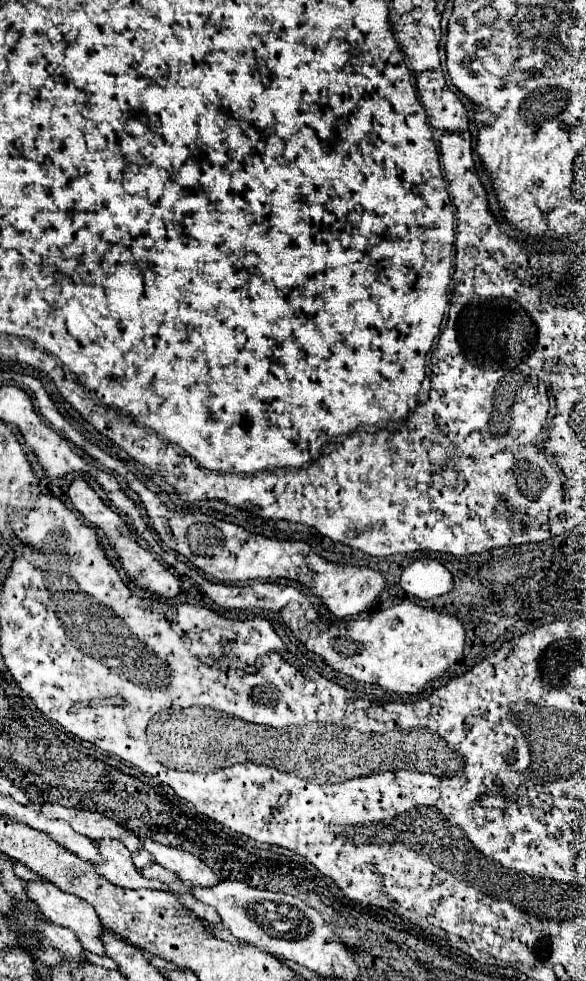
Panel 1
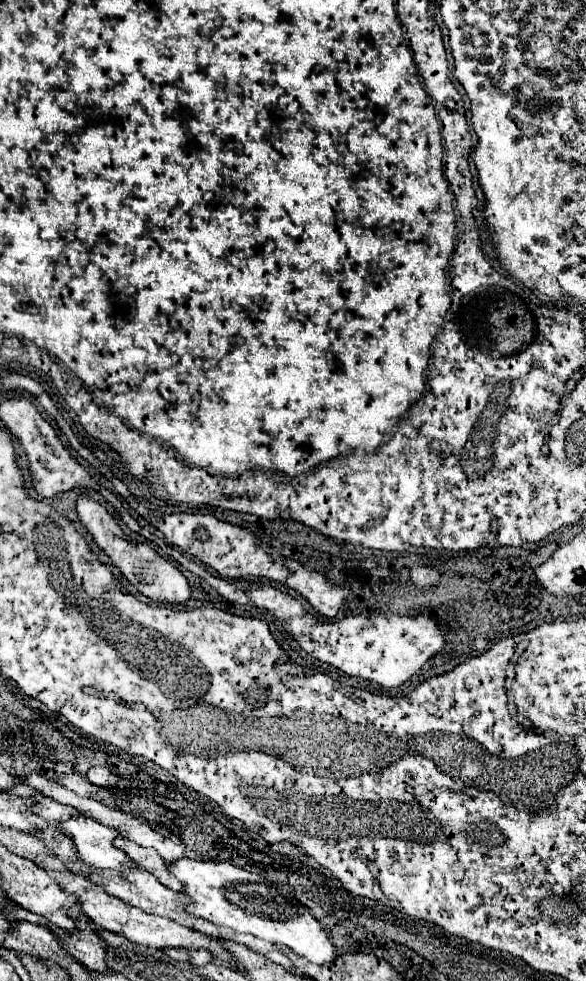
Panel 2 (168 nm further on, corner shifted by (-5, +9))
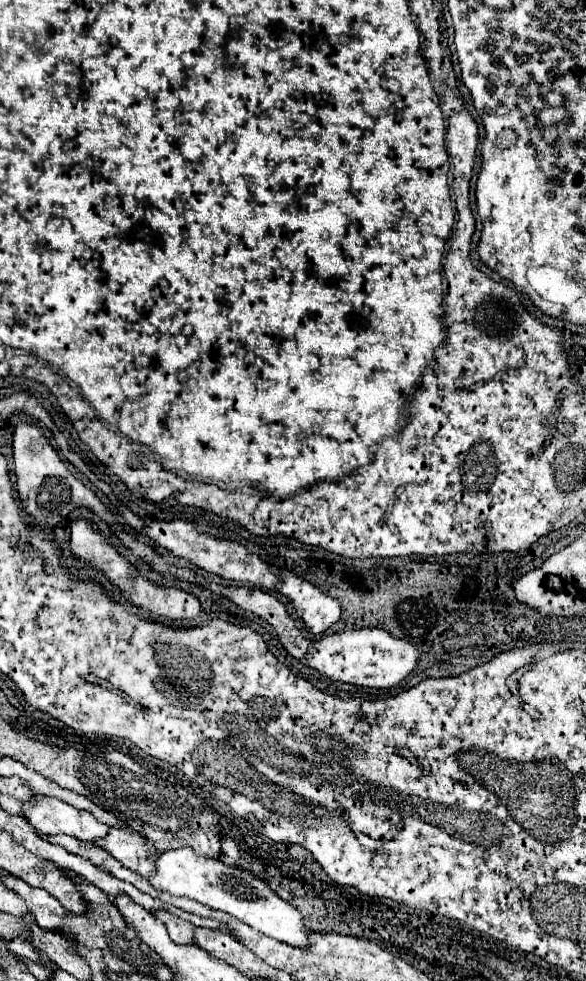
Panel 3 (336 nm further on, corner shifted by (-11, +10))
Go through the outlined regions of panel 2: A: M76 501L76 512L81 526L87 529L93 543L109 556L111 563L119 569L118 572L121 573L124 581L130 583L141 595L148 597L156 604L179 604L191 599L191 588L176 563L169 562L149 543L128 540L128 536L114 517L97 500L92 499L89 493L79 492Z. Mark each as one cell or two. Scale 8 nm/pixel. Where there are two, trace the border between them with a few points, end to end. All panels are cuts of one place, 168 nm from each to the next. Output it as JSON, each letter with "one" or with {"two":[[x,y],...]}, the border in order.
{"A":"one"}

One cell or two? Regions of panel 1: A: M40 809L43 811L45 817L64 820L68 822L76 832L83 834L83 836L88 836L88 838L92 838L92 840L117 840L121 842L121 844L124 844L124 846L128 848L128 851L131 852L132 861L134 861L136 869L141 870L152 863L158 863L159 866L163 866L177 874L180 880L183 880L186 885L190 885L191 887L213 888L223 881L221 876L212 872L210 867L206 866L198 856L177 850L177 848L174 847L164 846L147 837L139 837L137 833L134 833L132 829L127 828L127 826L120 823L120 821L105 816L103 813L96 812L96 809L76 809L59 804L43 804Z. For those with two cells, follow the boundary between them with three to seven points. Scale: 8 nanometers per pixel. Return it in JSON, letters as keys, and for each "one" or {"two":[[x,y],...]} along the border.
{"A":{"two":[[141,837],[143,847],[155,862]]}}

